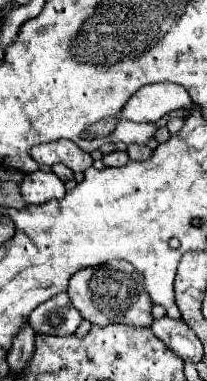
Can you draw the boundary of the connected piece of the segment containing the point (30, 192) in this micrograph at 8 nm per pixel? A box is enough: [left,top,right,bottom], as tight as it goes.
[20,170,66,204]

